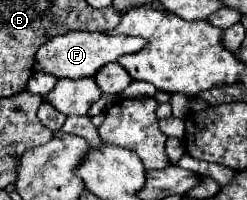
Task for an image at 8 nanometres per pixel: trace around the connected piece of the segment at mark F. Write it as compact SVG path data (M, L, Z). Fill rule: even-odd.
M66 32L50 38L46 44L38 48L34 70L52 74L54 78L86 78L86 76L94 76L104 64L118 62L120 56L132 54L142 48L144 48L142 38L112 36L104 32Z

